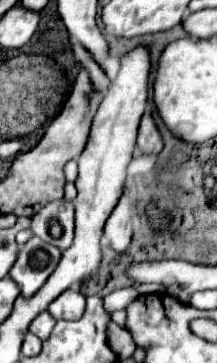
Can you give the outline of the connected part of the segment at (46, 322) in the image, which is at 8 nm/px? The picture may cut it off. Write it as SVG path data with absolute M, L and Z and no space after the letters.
M45 310L45 312L41 312L41 314L31 322L29 330L31 330L35 336L39 336L41 340L45 340L45 338L51 334L53 326L55 326L55 318Z

